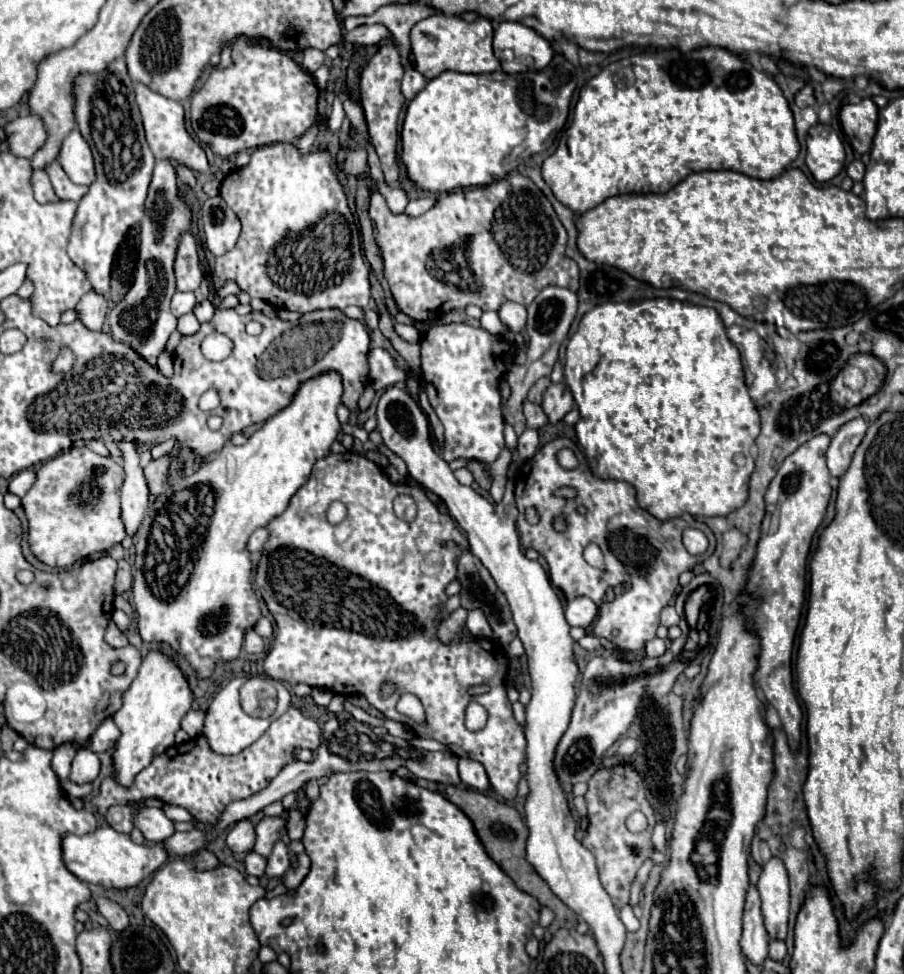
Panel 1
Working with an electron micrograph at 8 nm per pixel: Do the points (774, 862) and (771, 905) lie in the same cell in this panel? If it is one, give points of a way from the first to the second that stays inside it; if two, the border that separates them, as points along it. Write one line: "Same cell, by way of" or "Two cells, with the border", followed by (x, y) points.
Same cell, by way of (771, 884)

